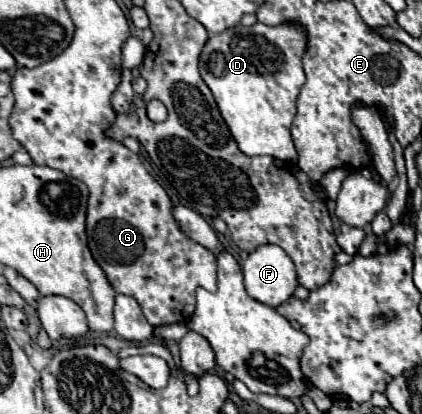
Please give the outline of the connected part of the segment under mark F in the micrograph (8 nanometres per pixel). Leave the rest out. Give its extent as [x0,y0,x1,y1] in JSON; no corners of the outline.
[242,246,298,308]

